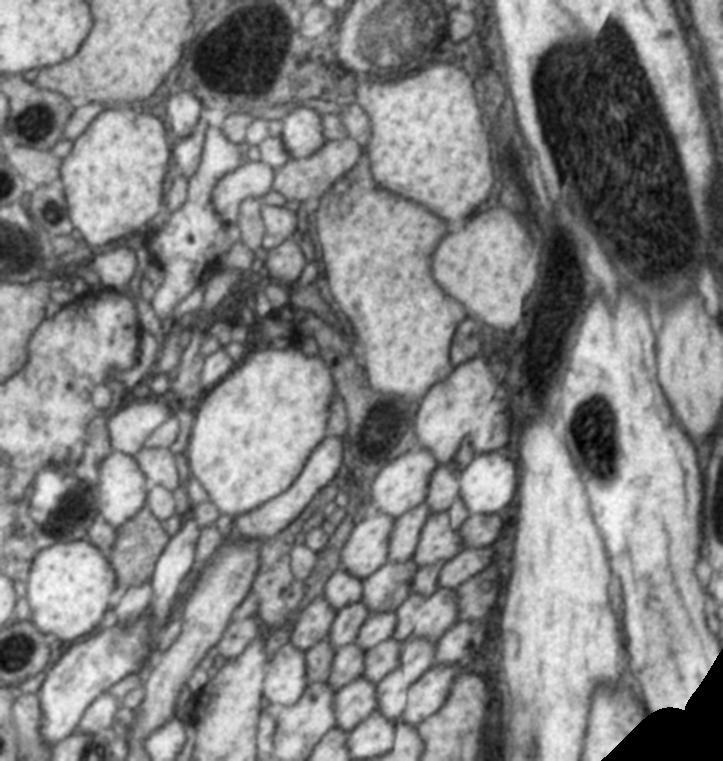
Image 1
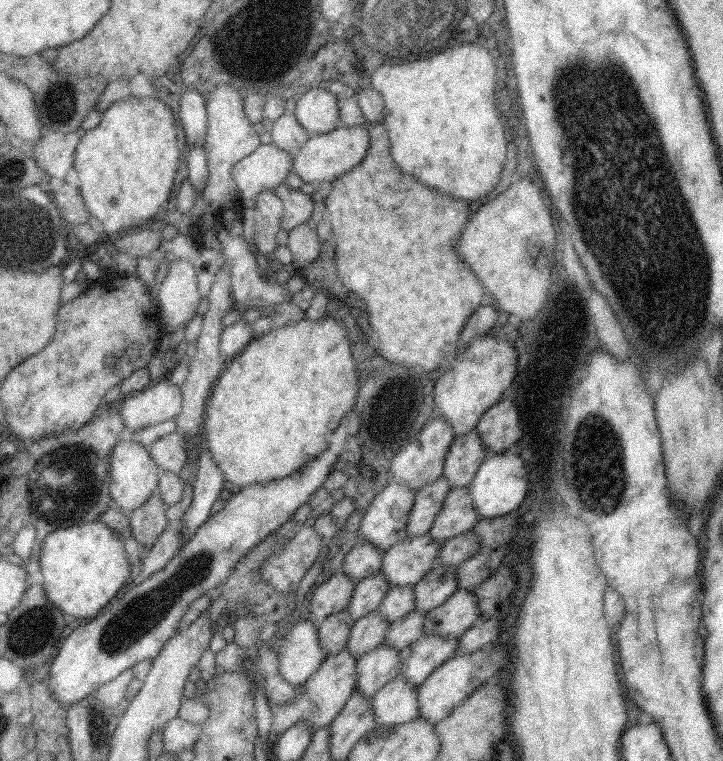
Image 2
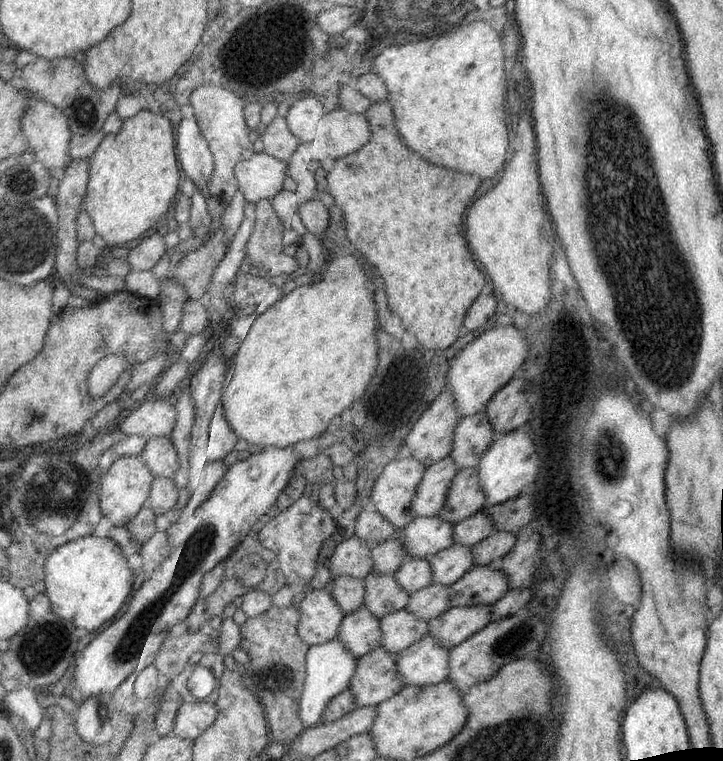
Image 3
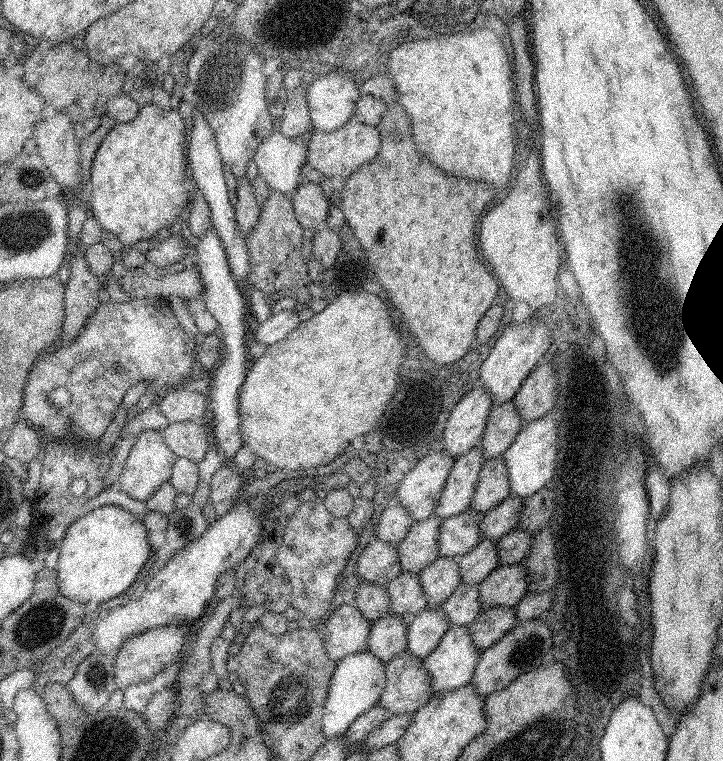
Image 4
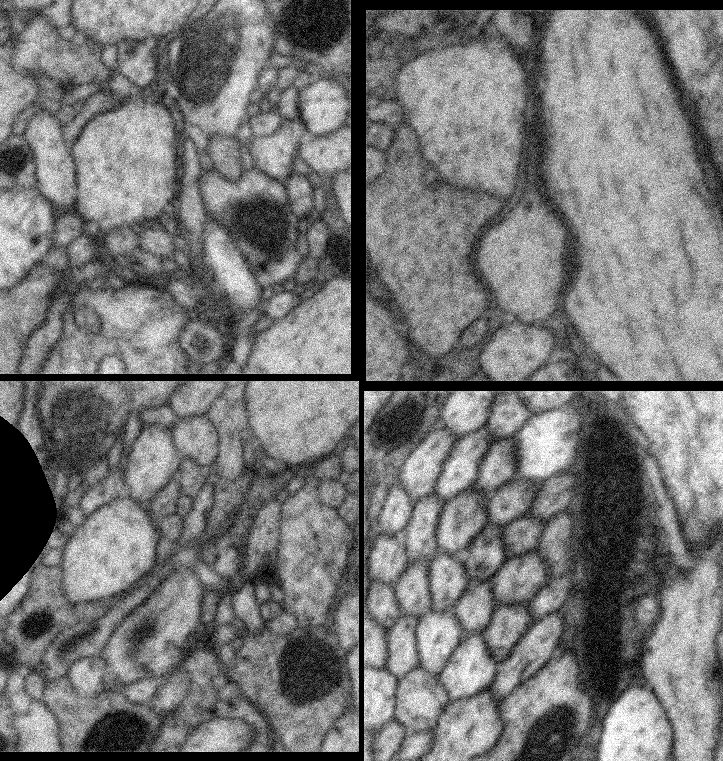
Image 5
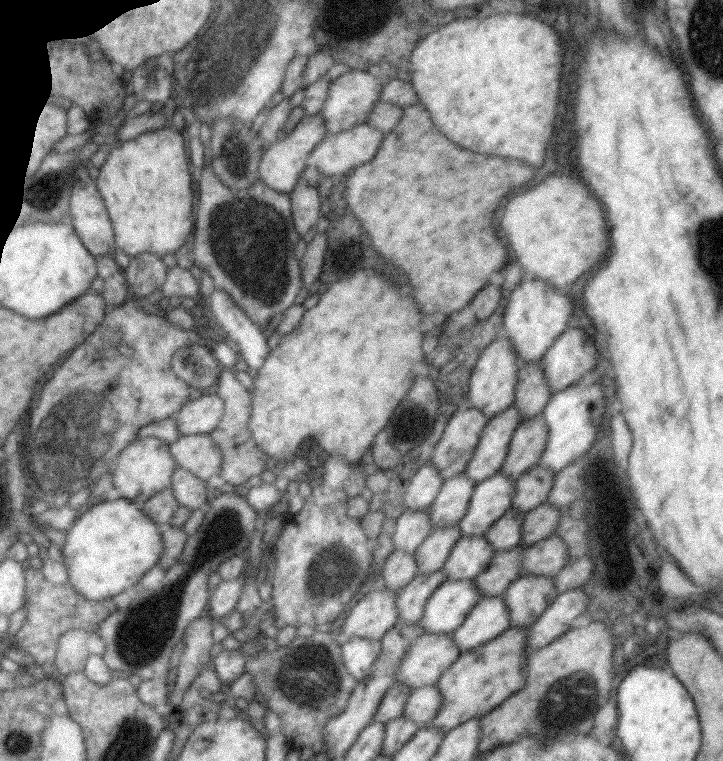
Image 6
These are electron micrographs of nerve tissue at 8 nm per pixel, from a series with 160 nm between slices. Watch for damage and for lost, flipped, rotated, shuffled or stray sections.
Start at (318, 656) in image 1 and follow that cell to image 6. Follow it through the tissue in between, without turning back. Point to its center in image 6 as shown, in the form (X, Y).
(400, 570)

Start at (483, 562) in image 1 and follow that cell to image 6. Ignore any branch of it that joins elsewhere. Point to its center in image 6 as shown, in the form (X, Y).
(540, 524)

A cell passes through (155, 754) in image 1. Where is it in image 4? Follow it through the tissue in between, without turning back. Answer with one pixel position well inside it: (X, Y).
(203, 739)

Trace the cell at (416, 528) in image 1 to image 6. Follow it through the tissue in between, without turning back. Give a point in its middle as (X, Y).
(493, 449)

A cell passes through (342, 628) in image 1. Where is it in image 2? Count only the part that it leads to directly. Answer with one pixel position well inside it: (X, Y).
(368, 592)

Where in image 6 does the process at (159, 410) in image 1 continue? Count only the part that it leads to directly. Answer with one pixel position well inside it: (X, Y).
(197, 418)

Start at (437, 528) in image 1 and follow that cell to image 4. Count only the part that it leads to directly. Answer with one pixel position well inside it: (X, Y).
(492, 486)

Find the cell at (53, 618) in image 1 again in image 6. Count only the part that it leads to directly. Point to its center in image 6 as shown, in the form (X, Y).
(109, 549)

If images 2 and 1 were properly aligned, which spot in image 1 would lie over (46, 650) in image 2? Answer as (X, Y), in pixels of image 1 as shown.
(42, 664)

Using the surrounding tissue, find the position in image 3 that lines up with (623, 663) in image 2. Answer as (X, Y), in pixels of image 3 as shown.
(633, 646)

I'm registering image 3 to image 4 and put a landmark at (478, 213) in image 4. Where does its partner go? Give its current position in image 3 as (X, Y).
(471, 196)

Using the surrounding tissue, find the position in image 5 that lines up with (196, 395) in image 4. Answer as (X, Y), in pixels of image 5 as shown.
(195, 388)

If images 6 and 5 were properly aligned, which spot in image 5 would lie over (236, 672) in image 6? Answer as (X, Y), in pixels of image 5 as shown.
(243, 665)

